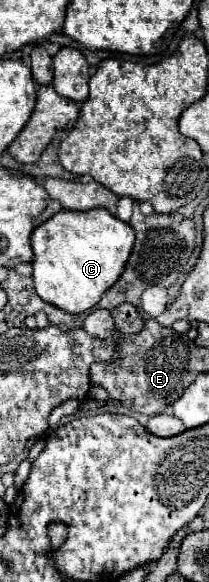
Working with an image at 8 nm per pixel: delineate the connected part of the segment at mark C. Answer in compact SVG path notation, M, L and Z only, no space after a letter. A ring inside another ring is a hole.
M93 208L89 212L71 212L61 210L47 222L35 228L31 236L35 260L33 260L33 282L35 290L41 300L69 312L69 314L83 314L97 306L103 292L109 290L125 270L125 264L133 252L135 232L127 222L121 222L111 212L103 208Z

